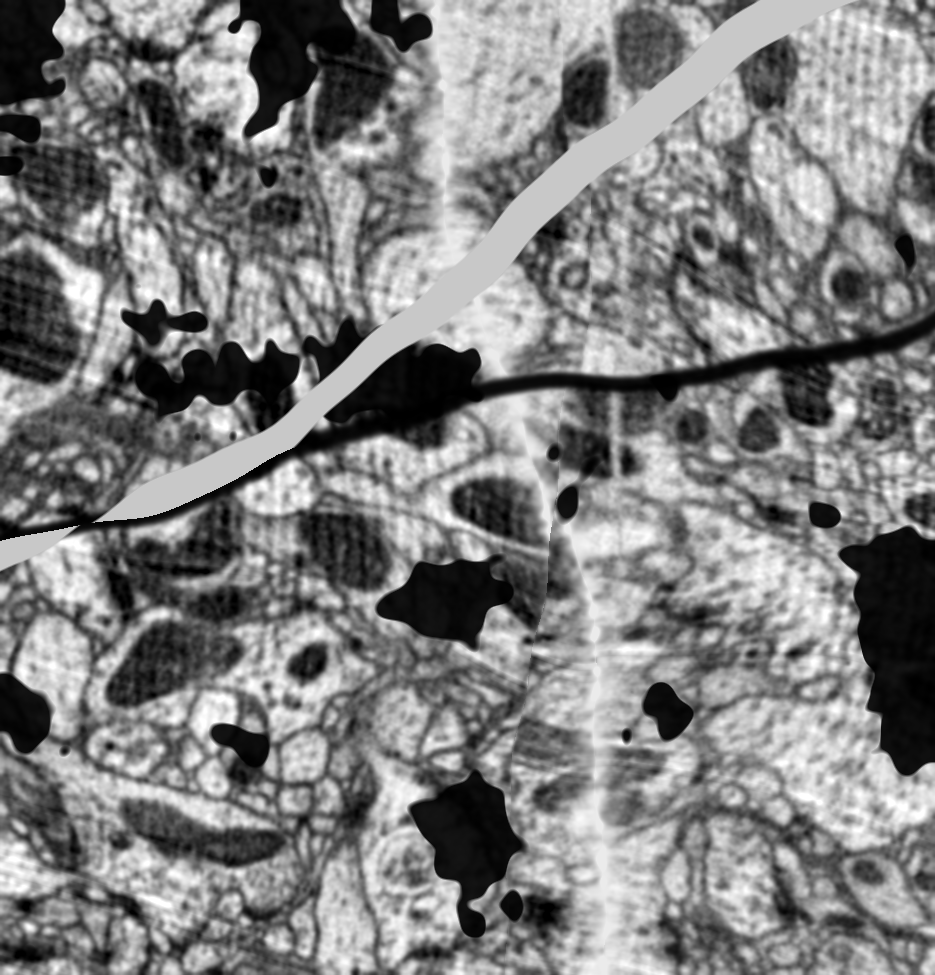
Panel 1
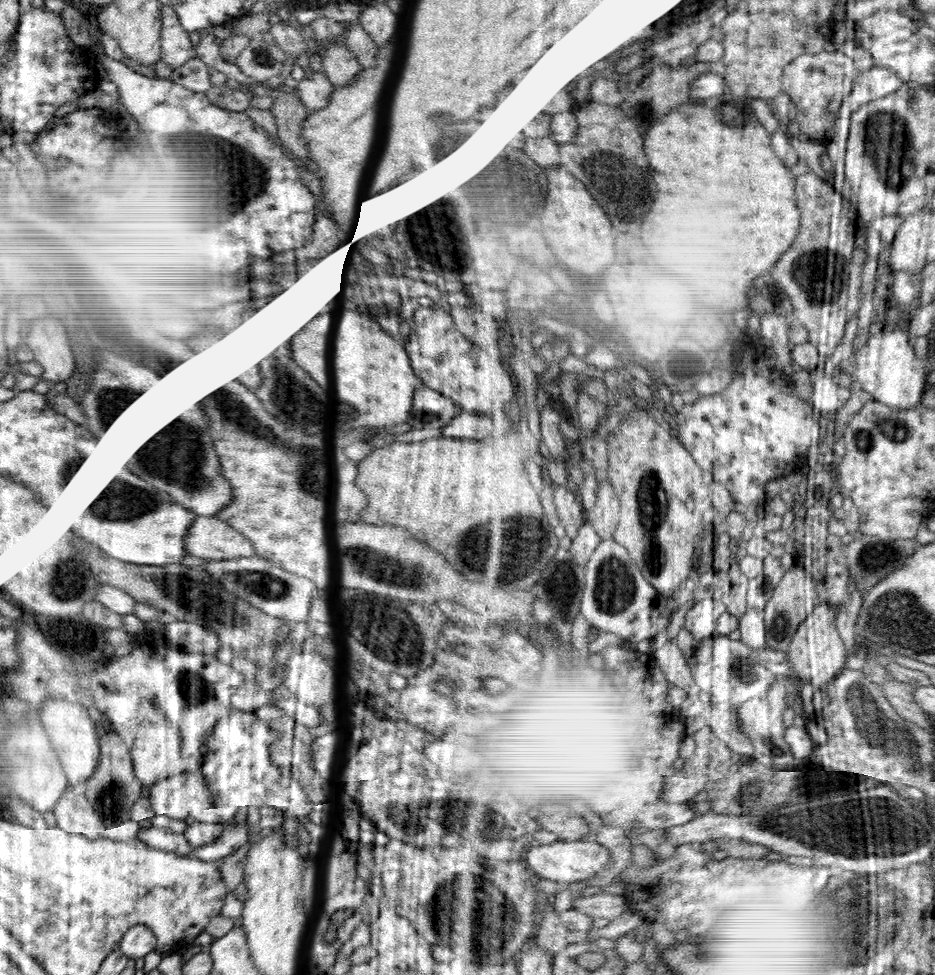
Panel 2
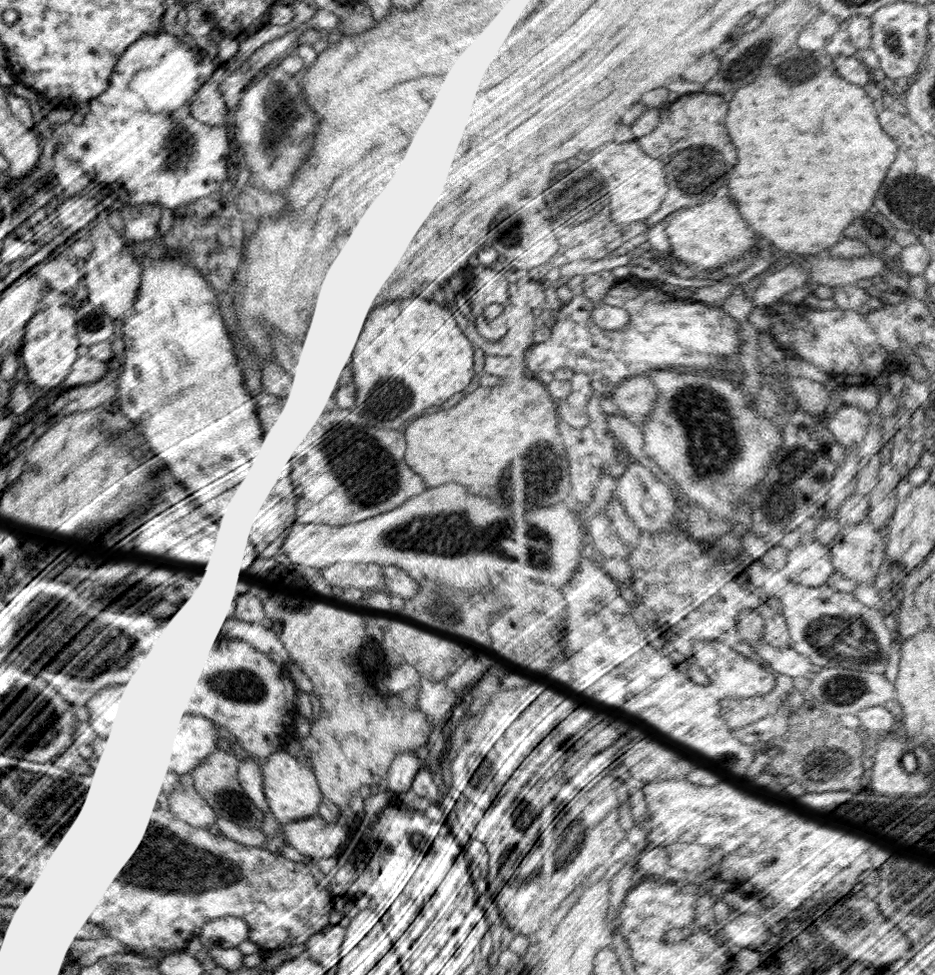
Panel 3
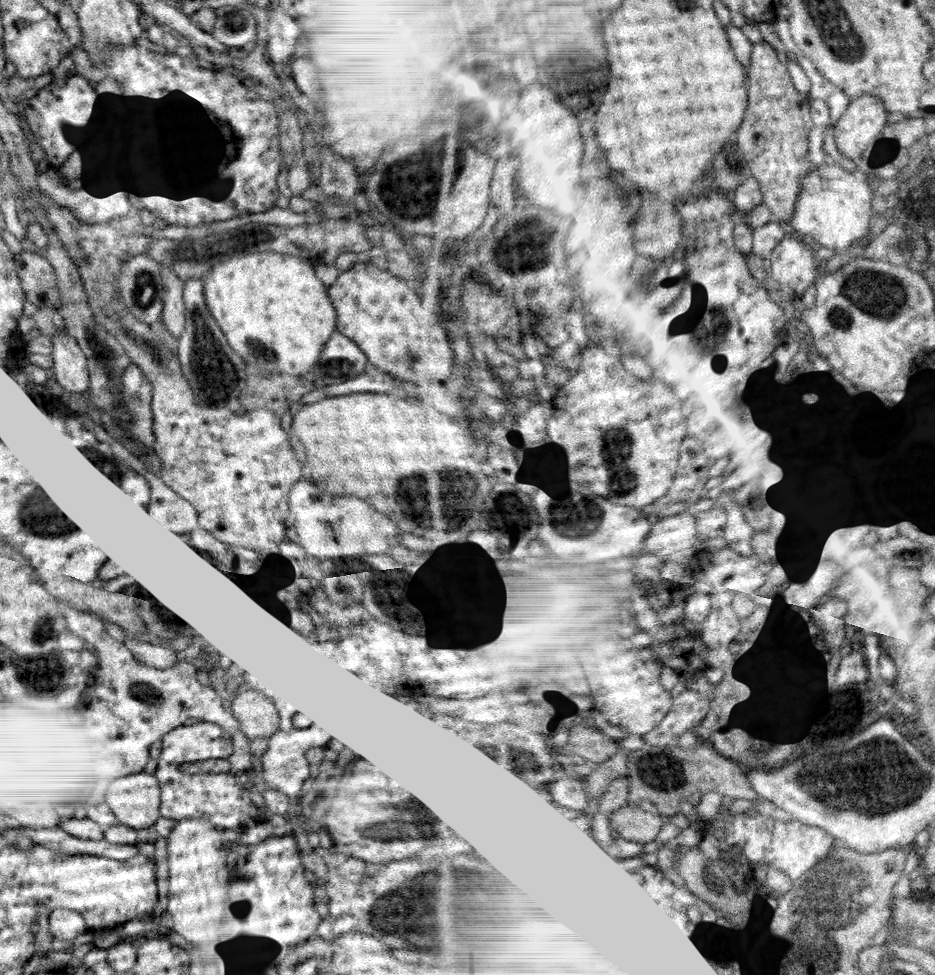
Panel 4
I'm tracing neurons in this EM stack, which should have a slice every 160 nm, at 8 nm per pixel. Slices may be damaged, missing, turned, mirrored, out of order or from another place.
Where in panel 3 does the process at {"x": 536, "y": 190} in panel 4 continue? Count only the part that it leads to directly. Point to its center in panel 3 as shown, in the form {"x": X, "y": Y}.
{"x": 638, "y": 184}

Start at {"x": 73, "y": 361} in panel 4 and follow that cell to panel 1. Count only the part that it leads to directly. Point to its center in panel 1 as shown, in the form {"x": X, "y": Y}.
{"x": 212, "y": 268}

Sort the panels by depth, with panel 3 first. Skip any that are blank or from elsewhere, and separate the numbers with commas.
3, 1, 2, 4

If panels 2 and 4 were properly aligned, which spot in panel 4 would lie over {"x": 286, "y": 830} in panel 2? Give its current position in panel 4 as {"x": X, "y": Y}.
{"x": 206, "y": 841}

